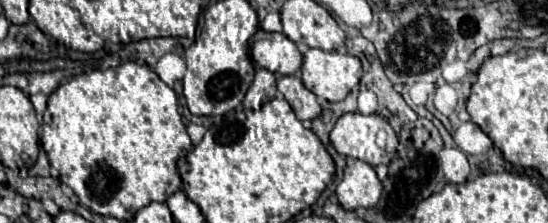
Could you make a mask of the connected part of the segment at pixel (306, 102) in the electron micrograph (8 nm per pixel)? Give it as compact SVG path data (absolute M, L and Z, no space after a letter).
M282 76L278 80L278 90L290 102L298 120L314 120L320 116L320 104L316 96L302 84L300 76Z

